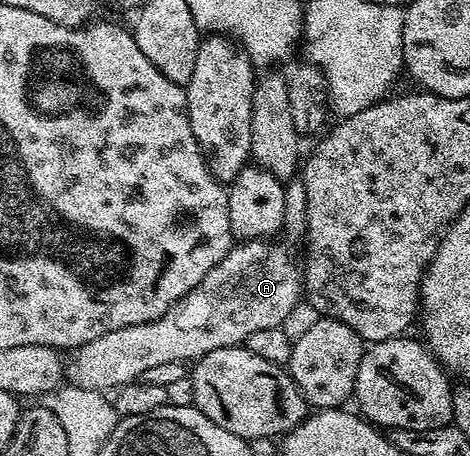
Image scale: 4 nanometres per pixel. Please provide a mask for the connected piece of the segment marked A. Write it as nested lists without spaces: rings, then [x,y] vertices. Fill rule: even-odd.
[[[248,238],[237,243],[194,286],[192,292],[187,292],[175,306],[166,310],[157,320],[151,320],[138,326],[126,326],[122,330],[110,330],[102,334],[102,338],[94,338],[94,342],[86,342],[71,353],[66,364],[66,380],[76,388],[89,388],[89,393],[104,394],[107,388],[118,390],[123,384],[139,381],[145,370],[165,362],[195,362],[200,357],[210,354],[210,350],[219,348],[234,348],[243,345],[254,334],[254,330],[279,328],[284,319],[296,308],[296,303],[302,300],[302,268],[296,260],[280,244],[272,244],[268,238]]]

